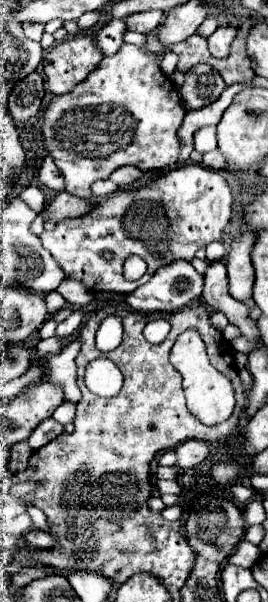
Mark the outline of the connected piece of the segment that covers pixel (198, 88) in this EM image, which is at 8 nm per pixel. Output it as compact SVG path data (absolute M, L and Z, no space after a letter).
M196 65L186 73L186 81L178 89L178 95L184 109L192 111L214 103L224 89L226 83L222 81L218 71L214 71L210 65Z

